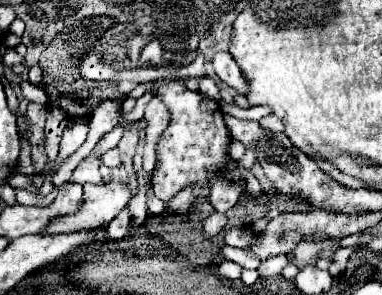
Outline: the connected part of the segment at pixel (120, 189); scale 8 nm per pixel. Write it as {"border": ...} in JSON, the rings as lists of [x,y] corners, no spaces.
{"border":[[[108,182],[100,186],[84,184],[84,196],[86,196],[86,204],[82,212],[56,220],[44,232],[74,232],[78,228],[106,226],[110,220],[118,216],[118,212],[126,208],[132,192],[126,184]]]}

